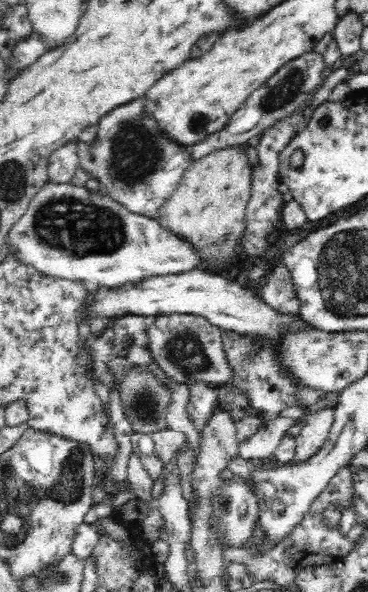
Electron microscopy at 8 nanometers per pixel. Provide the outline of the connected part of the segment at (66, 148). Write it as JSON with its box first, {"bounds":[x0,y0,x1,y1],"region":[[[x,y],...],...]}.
{"bounds":[48,142,79,183],"region":[[[67,142],[49,155],[48,178],[55,183],[69,183],[79,166],[78,142]]]}

